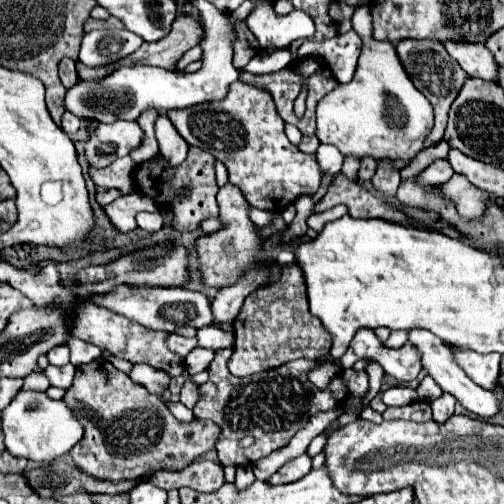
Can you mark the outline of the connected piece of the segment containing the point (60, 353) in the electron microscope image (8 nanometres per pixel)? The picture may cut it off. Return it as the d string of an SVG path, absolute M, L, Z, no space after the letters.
M60 345L48 353L48 363L56 367L64 367L70 361L70 349L68 345Z

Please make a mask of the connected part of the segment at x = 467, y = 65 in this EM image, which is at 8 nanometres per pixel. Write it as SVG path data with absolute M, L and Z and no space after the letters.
M446 41L444 47L470 77L496 81L498 63L484 45L452 45L452 41Z

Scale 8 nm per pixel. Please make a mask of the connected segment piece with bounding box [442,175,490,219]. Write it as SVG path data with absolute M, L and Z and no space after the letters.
M454 175L448 183L444 183L442 193L456 203L458 213L466 219L482 217L486 209L486 199L490 197L488 193L484 193L482 189L476 189L470 181L466 181L466 177L460 177L460 175Z

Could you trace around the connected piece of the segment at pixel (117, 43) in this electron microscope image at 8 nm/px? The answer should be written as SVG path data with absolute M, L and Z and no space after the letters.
M126 29L92 31L92 33L86 33L82 39L80 61L88 67L108 65L134 53L140 45L142 45L142 39L136 37L134 33L128 33Z

